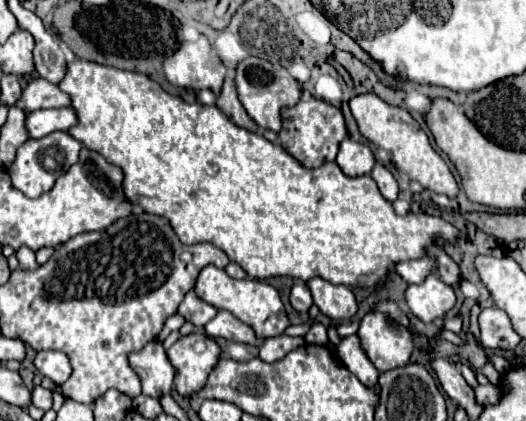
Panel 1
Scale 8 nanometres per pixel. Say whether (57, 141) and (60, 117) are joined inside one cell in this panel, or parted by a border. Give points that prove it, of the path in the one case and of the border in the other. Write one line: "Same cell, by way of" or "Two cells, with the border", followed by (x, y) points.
Two cells, with the border (29, 137), (40, 139), (44, 138), (44, 136), (47, 136), (48, 134), (51, 134), (52, 132), (67, 132)

